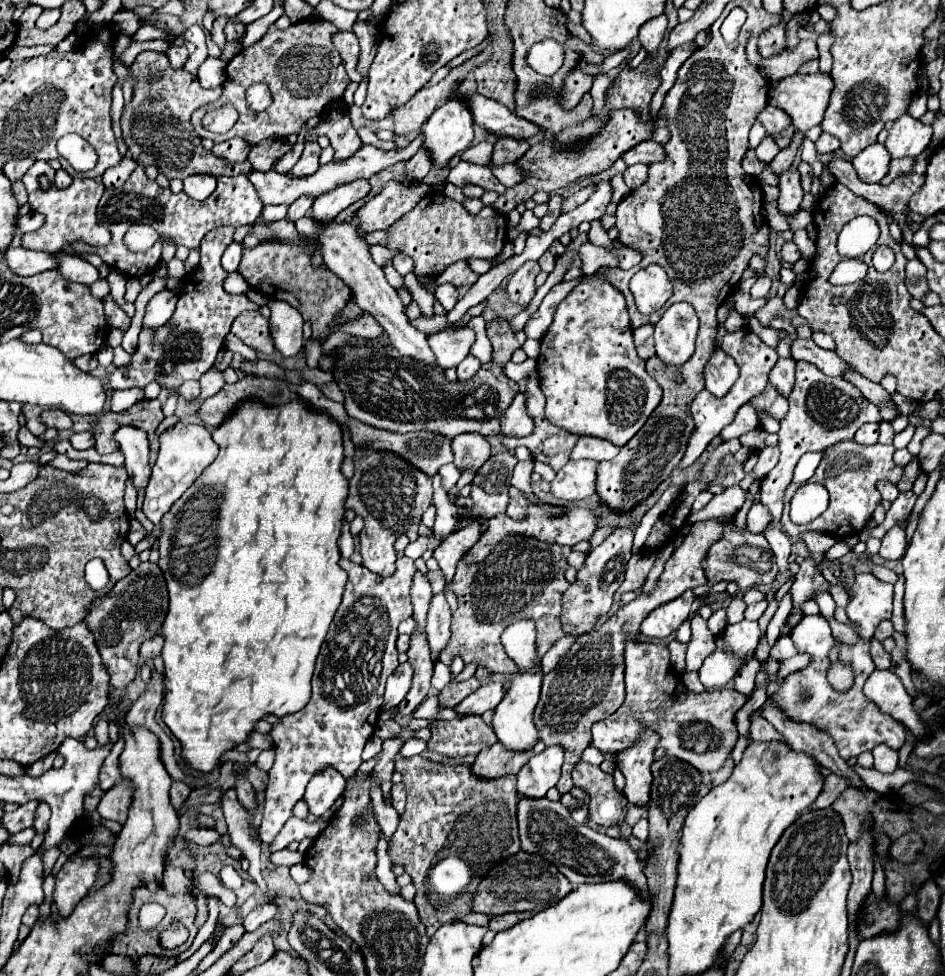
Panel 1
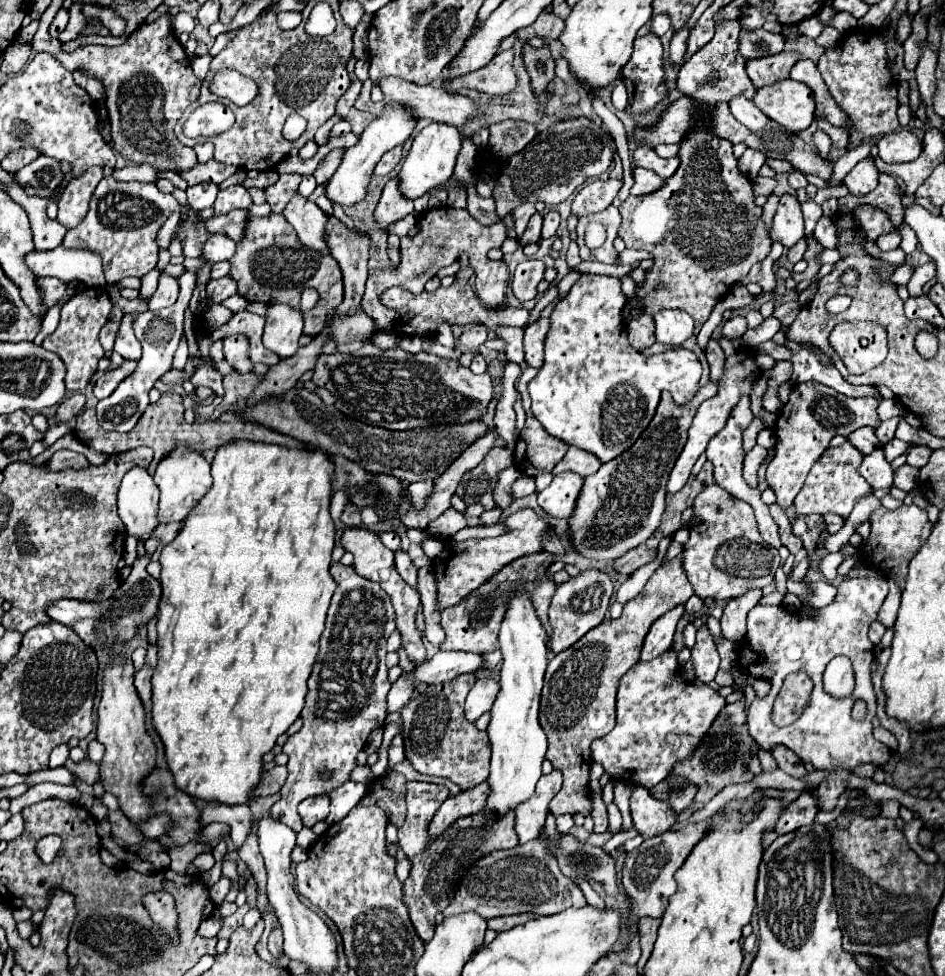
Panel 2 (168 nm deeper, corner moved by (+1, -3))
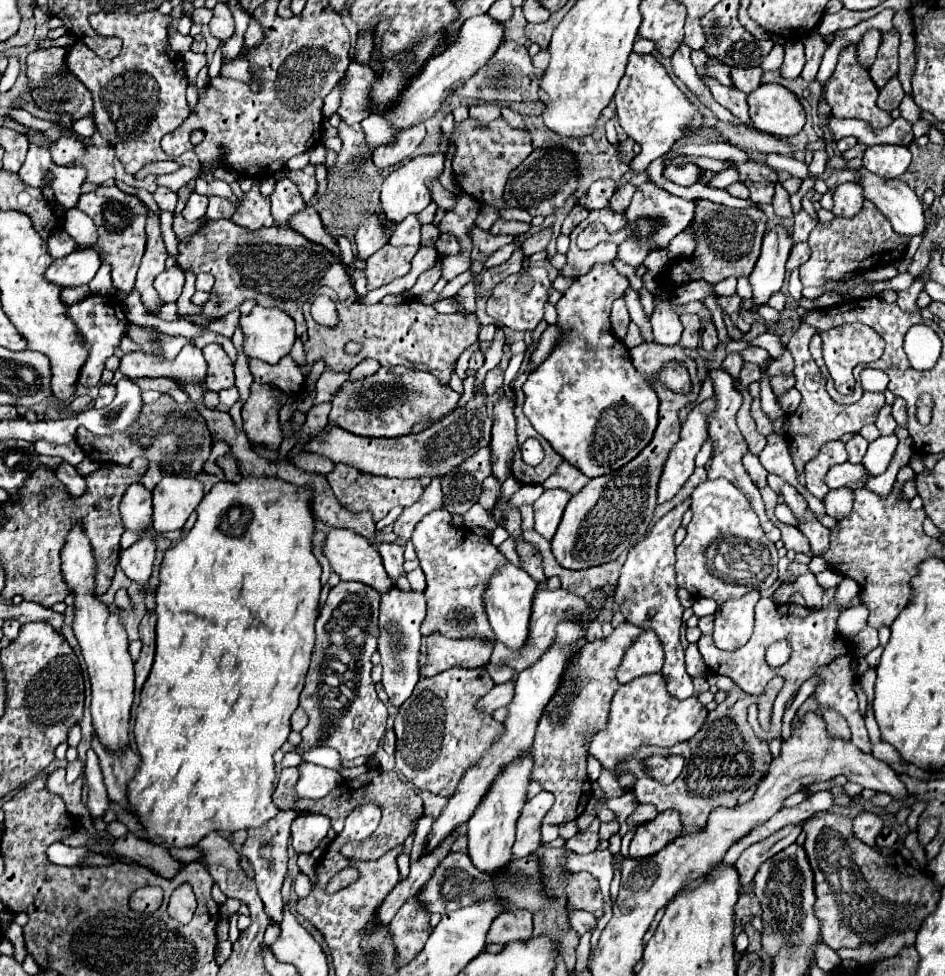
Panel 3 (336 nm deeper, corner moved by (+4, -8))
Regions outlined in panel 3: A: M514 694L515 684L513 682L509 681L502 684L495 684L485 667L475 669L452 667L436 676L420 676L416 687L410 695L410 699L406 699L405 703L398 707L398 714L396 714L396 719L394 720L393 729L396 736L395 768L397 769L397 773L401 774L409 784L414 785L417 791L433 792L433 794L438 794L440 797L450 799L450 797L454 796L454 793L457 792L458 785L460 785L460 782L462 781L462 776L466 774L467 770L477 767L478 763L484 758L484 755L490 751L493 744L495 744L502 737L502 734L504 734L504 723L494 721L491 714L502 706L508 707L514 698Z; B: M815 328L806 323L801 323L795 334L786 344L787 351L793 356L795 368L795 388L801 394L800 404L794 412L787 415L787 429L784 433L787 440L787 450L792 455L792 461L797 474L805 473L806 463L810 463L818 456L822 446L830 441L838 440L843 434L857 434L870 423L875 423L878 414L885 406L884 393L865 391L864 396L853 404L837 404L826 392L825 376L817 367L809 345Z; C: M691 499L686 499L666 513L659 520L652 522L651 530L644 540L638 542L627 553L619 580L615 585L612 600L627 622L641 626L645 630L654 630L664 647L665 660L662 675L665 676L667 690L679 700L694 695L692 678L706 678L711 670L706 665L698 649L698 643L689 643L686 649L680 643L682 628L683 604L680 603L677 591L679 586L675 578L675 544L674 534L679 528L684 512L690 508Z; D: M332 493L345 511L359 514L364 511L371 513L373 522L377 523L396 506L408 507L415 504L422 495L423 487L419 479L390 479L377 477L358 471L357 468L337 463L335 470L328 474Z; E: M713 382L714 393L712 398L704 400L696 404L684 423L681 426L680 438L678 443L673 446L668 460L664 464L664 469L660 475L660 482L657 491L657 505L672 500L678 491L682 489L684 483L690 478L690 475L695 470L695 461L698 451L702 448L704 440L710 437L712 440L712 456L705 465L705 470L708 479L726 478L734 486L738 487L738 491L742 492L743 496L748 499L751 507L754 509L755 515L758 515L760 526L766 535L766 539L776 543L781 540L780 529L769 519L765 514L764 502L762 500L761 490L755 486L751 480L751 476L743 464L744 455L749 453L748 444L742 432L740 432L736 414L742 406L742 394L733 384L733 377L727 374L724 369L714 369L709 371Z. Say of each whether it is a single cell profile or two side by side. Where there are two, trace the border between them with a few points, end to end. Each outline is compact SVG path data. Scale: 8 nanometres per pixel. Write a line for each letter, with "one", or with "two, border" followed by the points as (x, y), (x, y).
A: two, border (495, 684), (474, 703), (478, 710), (490, 715)
B: one
C: two, border (684, 649), (685, 669), (692, 677)
D: one
E: two, border (716, 394), (717, 406), (708, 416), (709, 435)

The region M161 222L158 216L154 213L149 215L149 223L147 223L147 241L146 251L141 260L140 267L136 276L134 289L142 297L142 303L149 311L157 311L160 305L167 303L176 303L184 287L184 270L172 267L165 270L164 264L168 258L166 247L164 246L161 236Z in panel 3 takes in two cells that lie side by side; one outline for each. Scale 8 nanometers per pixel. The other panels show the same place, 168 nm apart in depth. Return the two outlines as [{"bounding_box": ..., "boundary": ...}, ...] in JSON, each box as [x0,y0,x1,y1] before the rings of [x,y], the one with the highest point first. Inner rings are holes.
[{"bounding_box":[134,213,168,311],"boundary":[[[154,213],[149,215],[147,223],[146,251],[141,260],[136,276],[134,289],[142,297],[142,303],[149,311],[157,311],[163,302],[153,287],[156,277],[164,271],[164,264],[168,258],[166,247],[161,236],[161,222]]]},{"bounding_box":[153,267,184,304],"boundary":[[[172,267],[155,278],[153,287],[163,304],[176,303],[184,287],[184,270]]]}]

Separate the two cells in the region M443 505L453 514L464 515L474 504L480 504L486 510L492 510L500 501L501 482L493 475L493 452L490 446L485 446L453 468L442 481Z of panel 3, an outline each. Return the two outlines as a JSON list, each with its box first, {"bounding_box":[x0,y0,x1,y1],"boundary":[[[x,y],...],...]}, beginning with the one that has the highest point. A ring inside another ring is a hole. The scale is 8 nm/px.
[{"bounding_box":[443,446,493,515],"boundary":[[[485,446],[443,477],[443,505],[453,514],[464,515],[477,504],[486,478],[493,476],[493,452]]]},{"bounding_box":[477,475,500,510],"boundary":[[[494,475],[486,478],[482,484],[482,492],[477,504],[480,504],[486,510],[492,510],[500,501],[500,485],[500,480],[495,478]]]}]

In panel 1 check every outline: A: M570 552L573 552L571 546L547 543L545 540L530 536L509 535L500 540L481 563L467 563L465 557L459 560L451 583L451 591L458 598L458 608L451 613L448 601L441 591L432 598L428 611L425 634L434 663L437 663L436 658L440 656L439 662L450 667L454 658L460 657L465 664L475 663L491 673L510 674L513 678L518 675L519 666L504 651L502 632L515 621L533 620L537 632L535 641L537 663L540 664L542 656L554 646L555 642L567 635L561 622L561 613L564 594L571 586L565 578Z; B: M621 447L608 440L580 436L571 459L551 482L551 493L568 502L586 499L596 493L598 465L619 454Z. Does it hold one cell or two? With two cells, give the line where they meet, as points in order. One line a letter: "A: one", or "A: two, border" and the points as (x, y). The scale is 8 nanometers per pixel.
A: two, border (453, 613), (450, 616), (450, 636), (447, 644), (440, 652), (440, 657)
B: two, border (571, 459), (588, 458), (594, 459), (598, 463)

